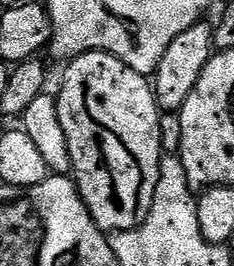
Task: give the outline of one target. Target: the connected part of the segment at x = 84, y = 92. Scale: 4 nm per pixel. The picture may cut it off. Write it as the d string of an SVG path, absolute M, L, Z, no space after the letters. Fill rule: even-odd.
M105 51L78 55L66 67L69 68L61 79L61 92L56 92L55 98L59 125L63 125L63 133L67 137L71 178L100 231L116 233L135 229L145 220L153 204L163 158L160 143L162 112L153 94L152 82Z

